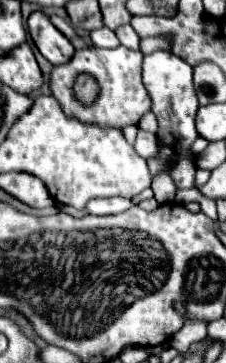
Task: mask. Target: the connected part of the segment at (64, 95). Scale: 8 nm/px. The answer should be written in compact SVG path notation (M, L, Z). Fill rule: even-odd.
M122 45L116 49L100 49L100 47L80 49L74 53L74 57L66 65L54 67L50 77L52 95L60 101L60 105L68 115L82 119L84 123L98 123L106 127L118 127L118 129L122 129L128 123L138 125L140 117L148 113L152 105L150 95L144 89L140 79L140 65L142 65L142 53L126 49ZM82 73L94 77L100 87L98 99L90 105L84 105L74 97L74 83L76 83L76 77Z

